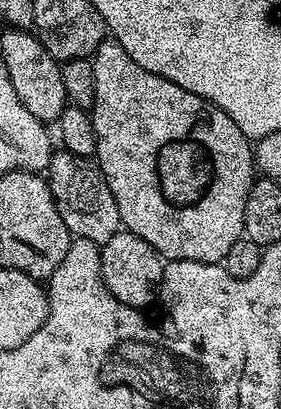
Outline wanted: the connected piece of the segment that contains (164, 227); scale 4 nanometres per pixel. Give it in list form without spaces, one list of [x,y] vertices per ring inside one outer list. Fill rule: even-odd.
[[[110,37],[97,48],[91,64],[97,85],[95,104],[90,109],[97,133],[94,158],[113,193],[113,201],[117,201],[120,224],[149,241],[164,260],[222,264],[229,249],[244,238],[247,191],[257,178],[253,147],[247,136],[208,99],[181,89],[181,85],[157,73],[141,69]]]

